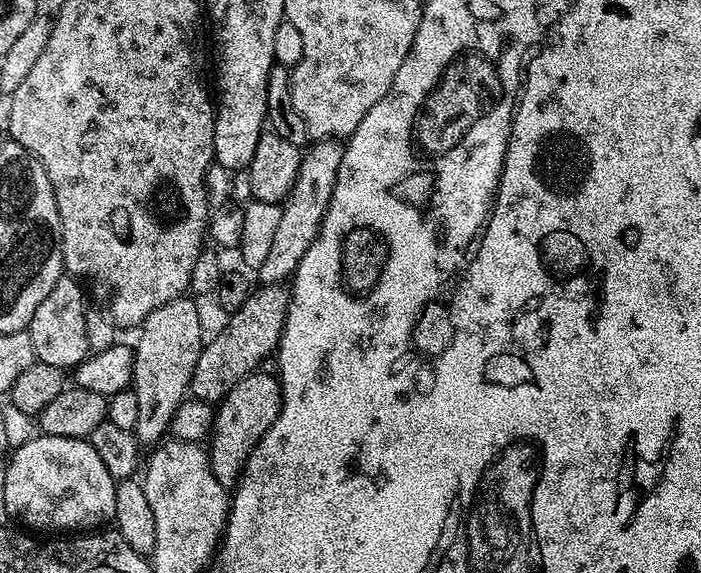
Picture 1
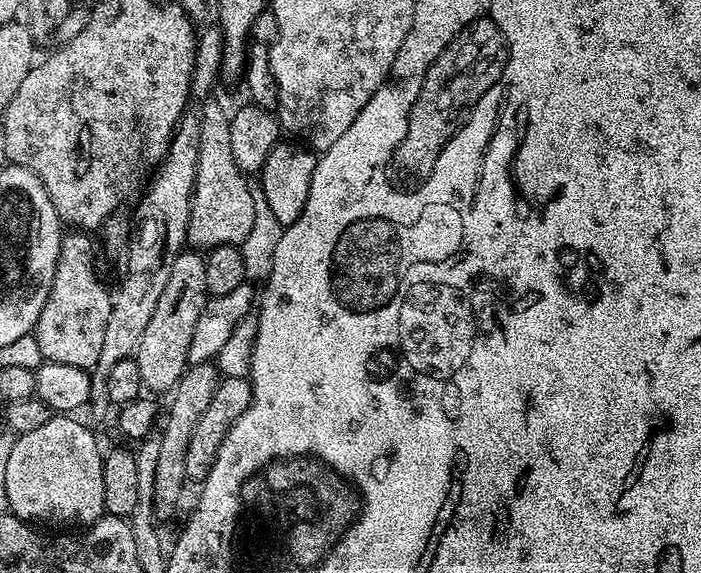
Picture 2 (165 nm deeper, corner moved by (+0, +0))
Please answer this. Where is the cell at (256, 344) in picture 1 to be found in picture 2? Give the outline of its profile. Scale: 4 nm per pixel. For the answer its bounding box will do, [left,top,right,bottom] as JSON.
[154,363,218,522]

